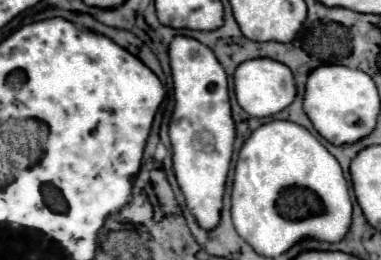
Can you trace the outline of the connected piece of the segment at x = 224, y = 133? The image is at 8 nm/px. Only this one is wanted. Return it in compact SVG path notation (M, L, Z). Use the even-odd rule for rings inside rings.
M176 35L168 47L172 81L174 81L174 113L168 127L172 143L172 163L178 185L186 197L192 215L204 229L212 229L220 219L224 183L230 169L234 145L234 121L228 101L228 81L214 53L196 39Z

